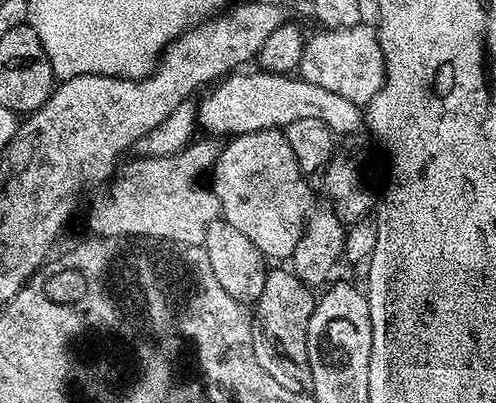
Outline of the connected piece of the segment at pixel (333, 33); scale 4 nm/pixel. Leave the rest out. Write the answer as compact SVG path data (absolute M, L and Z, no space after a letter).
M360 24L340 30L323 30L307 38L298 73L318 87L335 92L345 99L366 104L381 92L385 80L385 60L379 43L379 32L374 25Z

